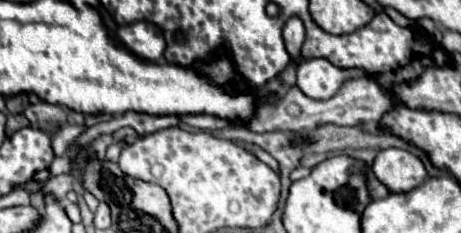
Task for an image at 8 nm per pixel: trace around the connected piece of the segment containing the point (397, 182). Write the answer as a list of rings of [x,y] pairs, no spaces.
[[[403,149],[379,151],[373,161],[373,173],[391,193],[407,193],[427,179],[423,163]]]

